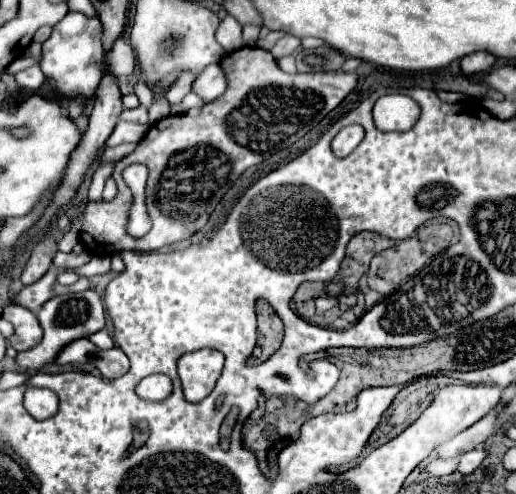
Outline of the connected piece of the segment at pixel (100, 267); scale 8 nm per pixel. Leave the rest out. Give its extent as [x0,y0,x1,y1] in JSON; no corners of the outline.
[74,255,112,277]

